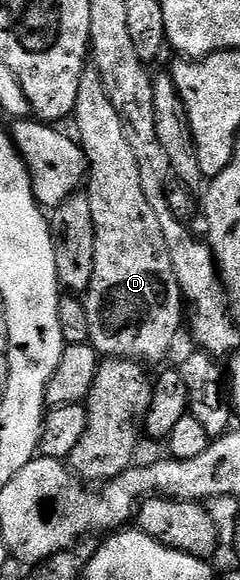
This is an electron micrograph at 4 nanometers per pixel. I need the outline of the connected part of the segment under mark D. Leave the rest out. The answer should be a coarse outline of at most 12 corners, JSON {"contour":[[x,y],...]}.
{"contour":[[97,66],[71,116],[95,223],[98,356],[157,363],[181,286]]}

